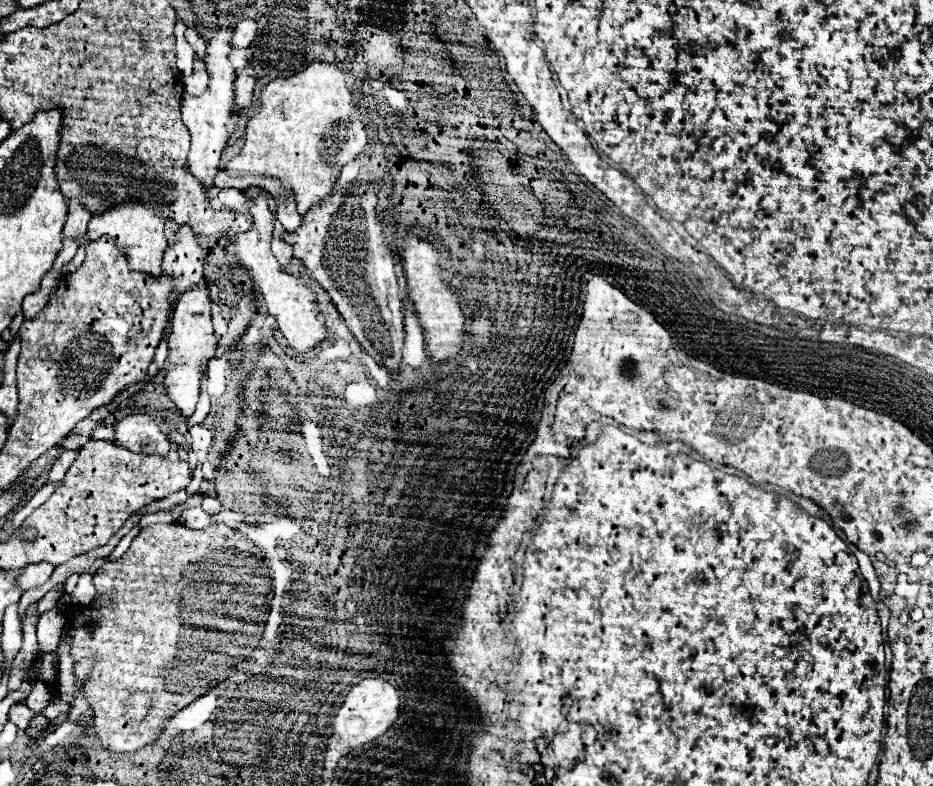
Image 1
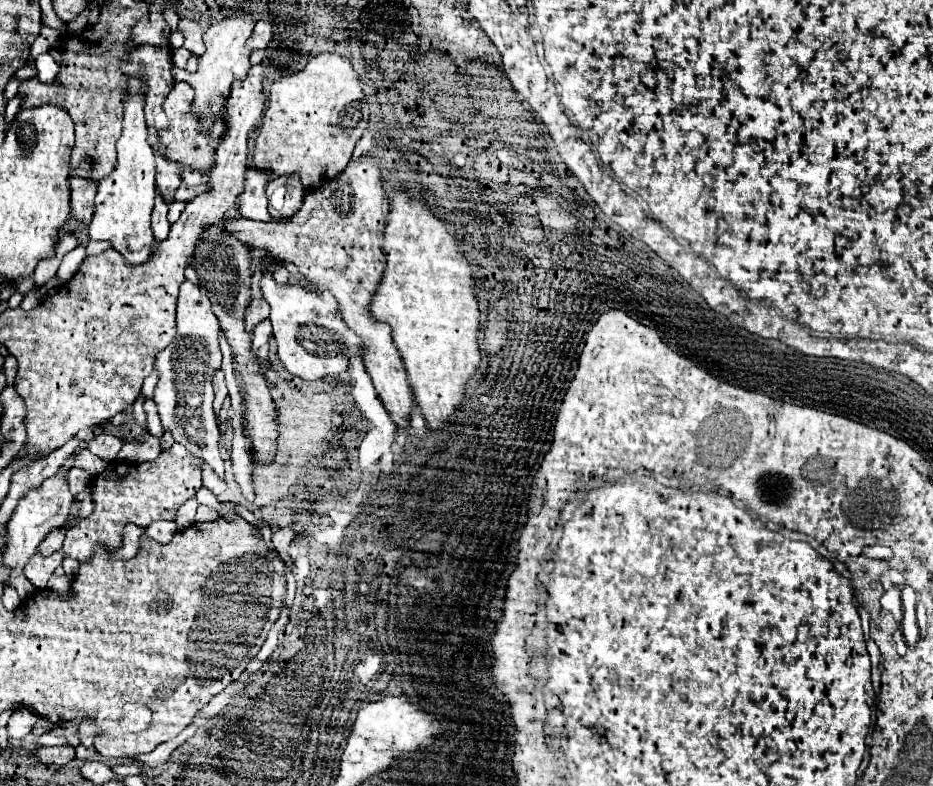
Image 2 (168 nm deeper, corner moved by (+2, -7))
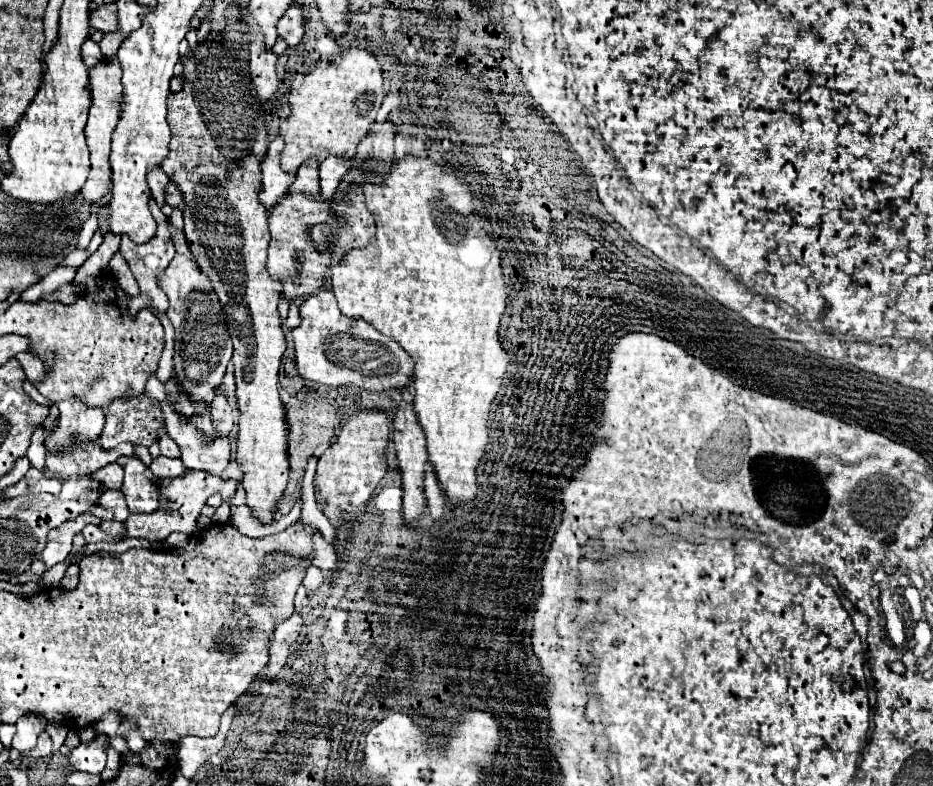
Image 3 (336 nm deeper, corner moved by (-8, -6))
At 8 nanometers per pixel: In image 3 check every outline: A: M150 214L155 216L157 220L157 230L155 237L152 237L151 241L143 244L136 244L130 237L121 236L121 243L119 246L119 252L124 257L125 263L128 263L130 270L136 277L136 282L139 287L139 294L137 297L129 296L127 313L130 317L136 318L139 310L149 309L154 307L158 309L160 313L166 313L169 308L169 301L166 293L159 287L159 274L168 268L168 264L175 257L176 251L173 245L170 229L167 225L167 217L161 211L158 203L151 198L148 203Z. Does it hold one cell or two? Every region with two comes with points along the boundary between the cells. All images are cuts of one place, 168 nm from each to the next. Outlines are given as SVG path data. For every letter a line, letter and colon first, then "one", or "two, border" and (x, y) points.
A: one

